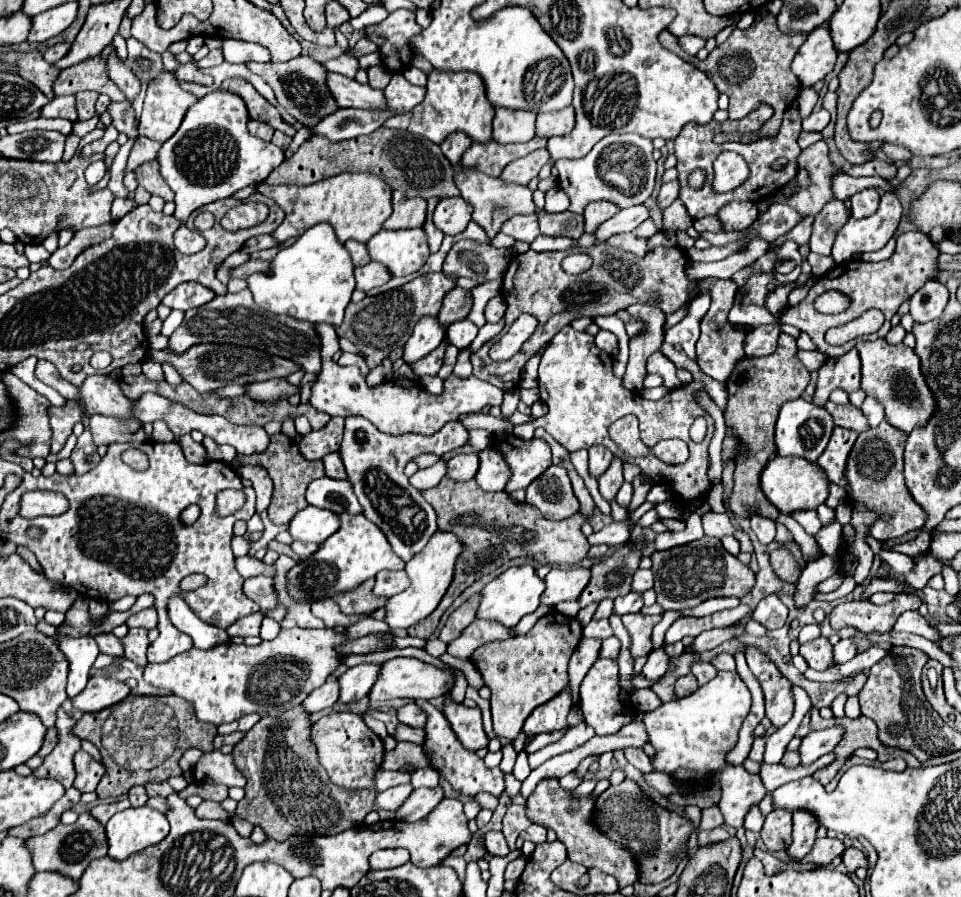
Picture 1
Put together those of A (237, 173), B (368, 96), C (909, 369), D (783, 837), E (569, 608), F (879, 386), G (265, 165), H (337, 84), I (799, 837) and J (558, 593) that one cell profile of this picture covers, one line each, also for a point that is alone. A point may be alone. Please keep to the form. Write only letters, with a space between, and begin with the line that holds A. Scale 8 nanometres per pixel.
A G
B H
C F
D
E
I
J

